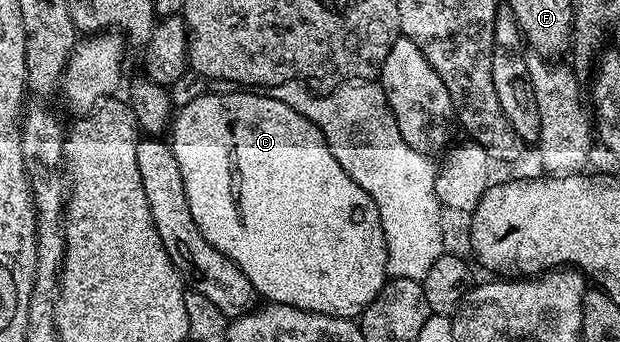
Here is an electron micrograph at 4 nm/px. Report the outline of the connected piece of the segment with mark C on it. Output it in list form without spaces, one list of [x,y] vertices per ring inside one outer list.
[[[233,91],[237,93],[205,93],[202,97],[193,97],[181,110],[176,110],[171,121],[171,144],[175,151],[175,159],[179,163],[179,171],[183,175],[183,187],[187,191],[187,203],[191,211],[191,219],[195,219],[195,227],[247,279],[251,279],[254,294],[265,296],[266,302],[274,305],[290,305],[296,309],[307,309],[311,313],[322,313],[332,317],[360,318],[361,312],[379,295],[389,277],[387,259],[387,243],[383,235],[383,223],[379,219],[379,207],[375,207],[375,199],[352,181],[347,171],[336,161],[325,136],[302,113],[287,107],[287,103],[279,103],[279,99],[266,97],[261,91]]]

